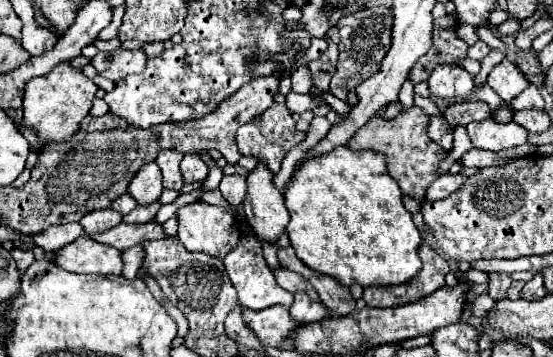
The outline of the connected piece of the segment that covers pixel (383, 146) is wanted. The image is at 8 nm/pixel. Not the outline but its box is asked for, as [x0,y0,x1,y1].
[348,106,448,202]

